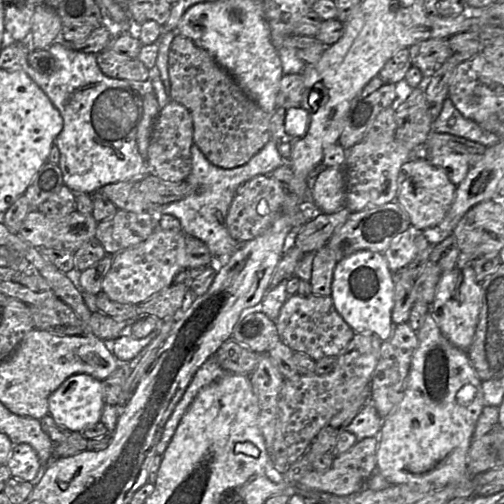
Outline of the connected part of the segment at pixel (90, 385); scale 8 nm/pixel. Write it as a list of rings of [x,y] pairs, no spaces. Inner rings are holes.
[[[88,374],[68,377],[48,398],[49,414],[54,421],[70,432],[82,432],[101,419],[104,401],[102,382]]]

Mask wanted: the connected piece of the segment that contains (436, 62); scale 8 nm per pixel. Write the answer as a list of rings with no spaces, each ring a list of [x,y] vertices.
[[[429,38],[411,45],[408,49],[411,66],[419,68],[425,79],[434,76],[452,53],[449,38]]]

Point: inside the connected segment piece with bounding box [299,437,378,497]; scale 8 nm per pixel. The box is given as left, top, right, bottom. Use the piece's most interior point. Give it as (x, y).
(350, 471)

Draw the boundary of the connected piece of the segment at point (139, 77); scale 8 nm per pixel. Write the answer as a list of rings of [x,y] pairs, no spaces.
[[[111,49],[97,54],[96,61],[101,72],[113,79],[143,82],[150,78],[150,70],[137,58],[122,55]]]

